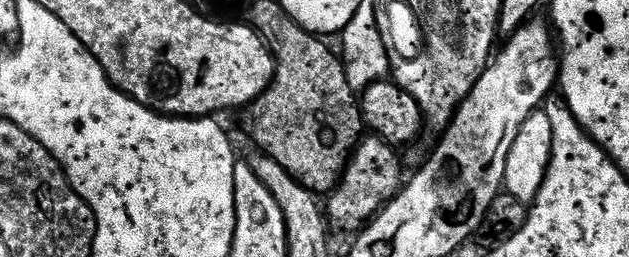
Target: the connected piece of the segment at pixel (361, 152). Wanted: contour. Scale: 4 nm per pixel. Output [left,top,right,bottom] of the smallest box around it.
[324,137,404,231]

